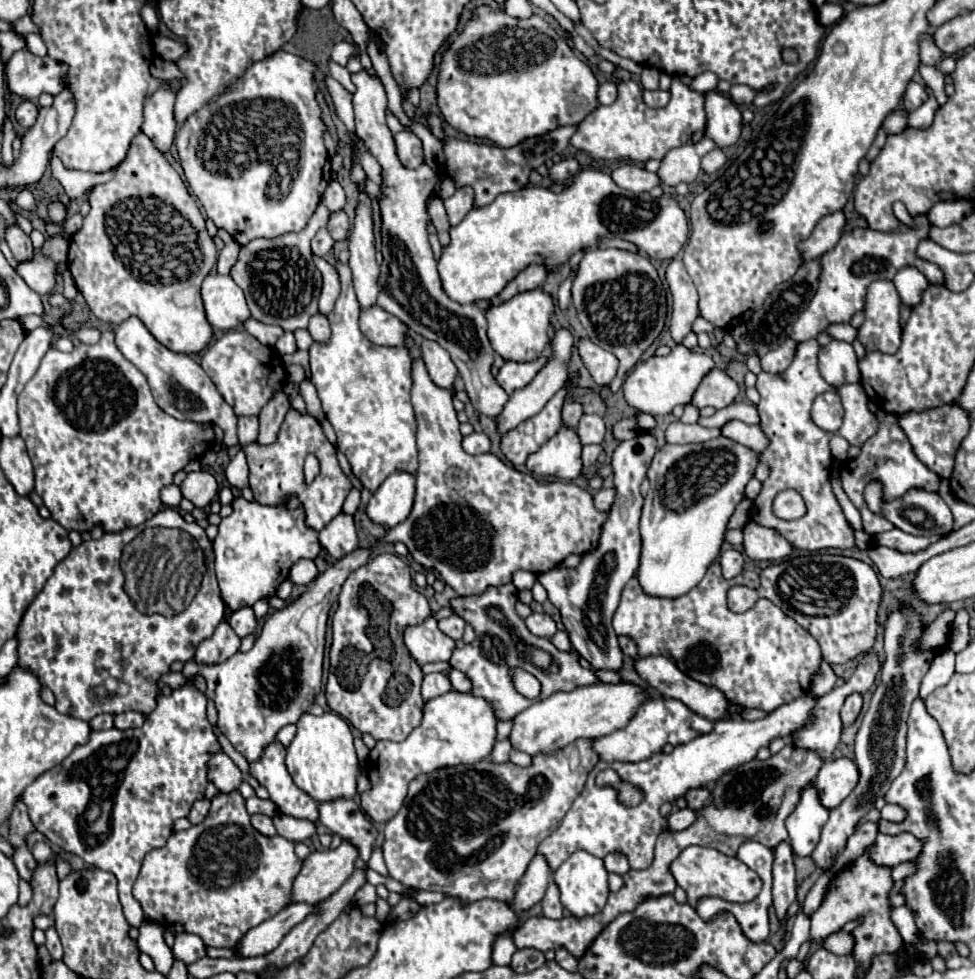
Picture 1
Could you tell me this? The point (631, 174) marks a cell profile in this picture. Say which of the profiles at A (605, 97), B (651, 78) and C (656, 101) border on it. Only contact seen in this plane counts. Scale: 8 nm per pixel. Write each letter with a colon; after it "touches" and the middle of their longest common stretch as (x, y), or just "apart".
A: apart
B: apart
C: apart

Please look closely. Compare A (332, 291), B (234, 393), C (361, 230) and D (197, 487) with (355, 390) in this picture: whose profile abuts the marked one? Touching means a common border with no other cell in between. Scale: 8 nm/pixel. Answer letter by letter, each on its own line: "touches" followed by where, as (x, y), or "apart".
A: touches (340, 289)
B: apart
C: touches (353, 286)
D: apart

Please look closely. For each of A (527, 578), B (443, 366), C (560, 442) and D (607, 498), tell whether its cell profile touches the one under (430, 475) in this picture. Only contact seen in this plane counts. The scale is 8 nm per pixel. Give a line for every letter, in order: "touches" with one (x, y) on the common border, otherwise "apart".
A: touches (523, 569)
B: touches (427, 370)
C: touches (563, 480)
D: touches (595, 506)

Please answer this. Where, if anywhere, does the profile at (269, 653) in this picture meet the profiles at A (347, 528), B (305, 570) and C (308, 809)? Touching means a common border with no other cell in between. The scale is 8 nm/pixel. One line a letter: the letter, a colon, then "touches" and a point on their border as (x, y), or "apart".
A: touches (345, 554)
B: touches (312, 581)
C: touches (262, 753)

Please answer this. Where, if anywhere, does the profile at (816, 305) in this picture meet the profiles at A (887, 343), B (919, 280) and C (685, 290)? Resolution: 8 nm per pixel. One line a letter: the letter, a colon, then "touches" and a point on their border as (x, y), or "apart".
A: touches (868, 287)
B: touches (916, 268)
C: apart

